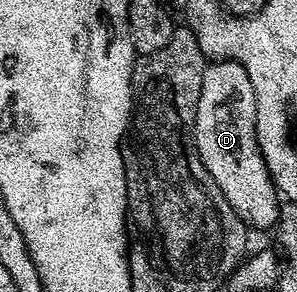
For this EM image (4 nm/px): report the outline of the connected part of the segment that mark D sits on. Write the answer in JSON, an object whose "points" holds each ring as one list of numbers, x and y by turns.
{"points":[[215,60,208,65,203,74,201,84,201,96,197,100,197,112,195,113,195,147,201,156,201,164,213,176,217,188,229,200,233,212,248,227,259,230,270,231,279,220,279,207,281,205,281,195,275,189,275,182,271,178,271,173,267,171,267,165,263,159,261,148,257,144,255,135,255,121,257,120,257,100,253,92,253,84,249,80,249,72,241,64,230,60]]}

